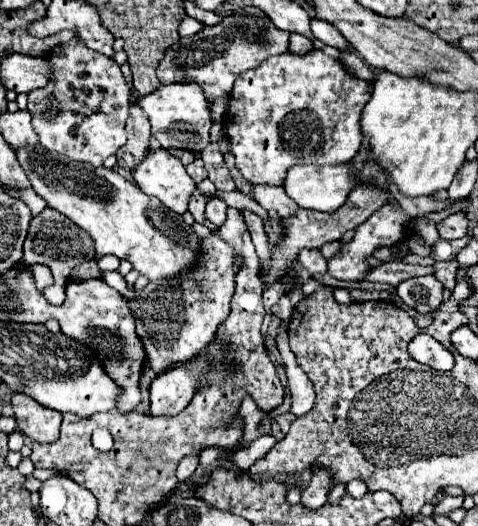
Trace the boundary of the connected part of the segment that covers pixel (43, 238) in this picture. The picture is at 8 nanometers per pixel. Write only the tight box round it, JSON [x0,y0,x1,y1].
[24,207,94,285]

